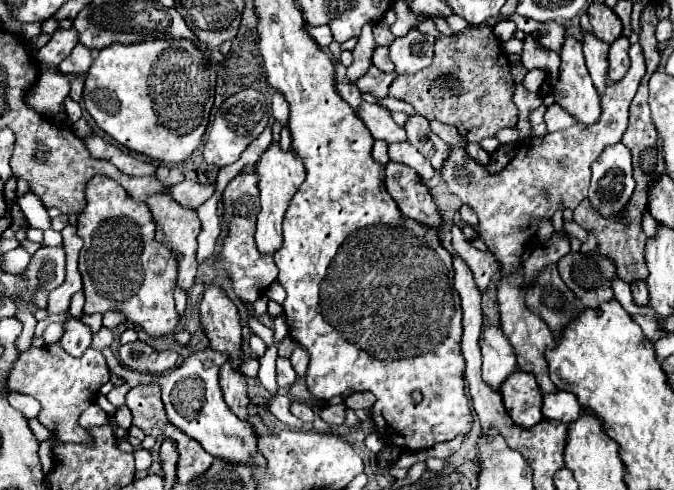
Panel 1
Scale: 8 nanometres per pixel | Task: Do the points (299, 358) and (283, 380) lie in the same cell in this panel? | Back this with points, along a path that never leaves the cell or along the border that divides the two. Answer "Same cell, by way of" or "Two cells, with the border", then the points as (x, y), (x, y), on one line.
Two cells, with the border (290, 359), (290, 362), (292, 363), (294, 370), (296, 371), (297, 379)

